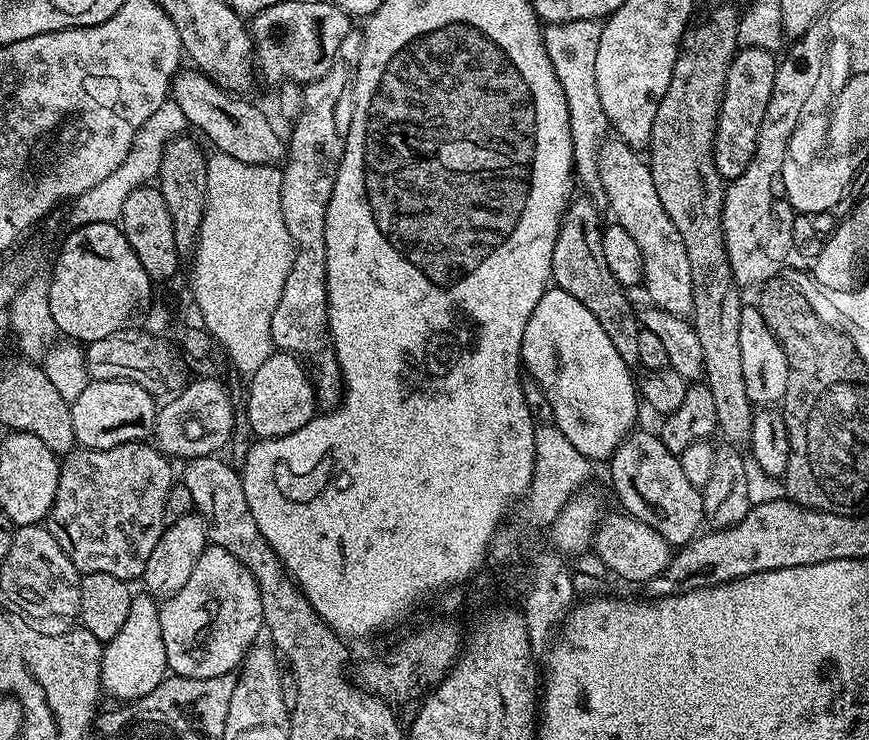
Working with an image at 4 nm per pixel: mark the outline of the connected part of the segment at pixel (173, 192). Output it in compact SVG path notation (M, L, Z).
M181 134L169 142L162 154L162 166L158 187L162 198L166 198L166 210L170 210L170 222L174 222L174 242L182 254L188 254L196 247L196 239L206 214L206 170L208 156L188 134Z

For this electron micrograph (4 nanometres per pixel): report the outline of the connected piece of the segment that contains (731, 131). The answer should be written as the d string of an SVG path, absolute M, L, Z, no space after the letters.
M741 48L732 58L724 87L724 100L720 104L720 120L716 124L716 165L725 181L738 179L751 159L758 142L758 126L766 114L770 94L774 90L777 57L771 51Z

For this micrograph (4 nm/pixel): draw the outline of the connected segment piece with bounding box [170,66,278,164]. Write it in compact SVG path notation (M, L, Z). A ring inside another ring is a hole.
M188 66L177 71L172 78L171 103L182 110L189 125L197 128L213 145L215 151L230 154L238 162L251 164L276 164L276 132L268 121L268 116L260 108L255 108L248 100L239 100L239 95L230 94L229 89L219 88L209 76L195 67Z

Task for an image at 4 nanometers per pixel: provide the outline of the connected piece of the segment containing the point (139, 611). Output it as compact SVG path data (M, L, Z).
M141 593L133 595L121 630L104 647L100 671L101 689L105 695L110 694L120 699L117 700L120 702L131 702L145 696L160 685L168 674L159 603L149 593Z

